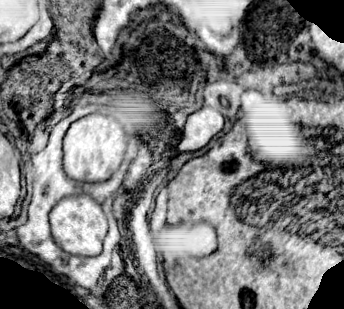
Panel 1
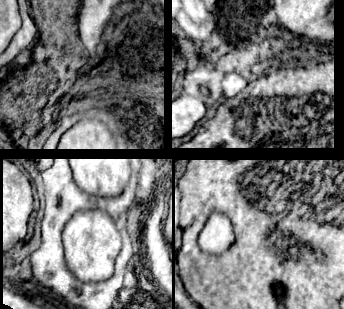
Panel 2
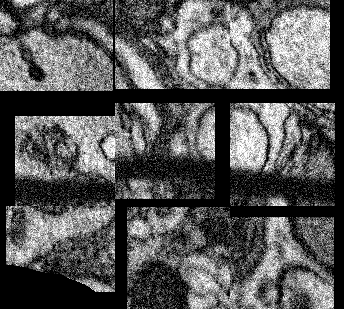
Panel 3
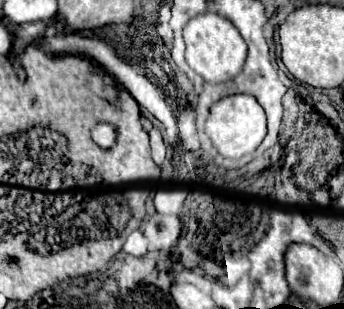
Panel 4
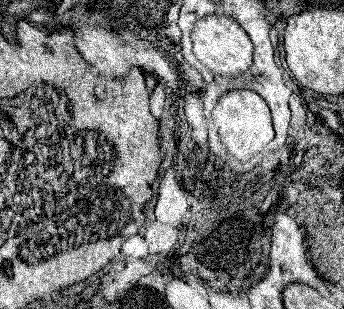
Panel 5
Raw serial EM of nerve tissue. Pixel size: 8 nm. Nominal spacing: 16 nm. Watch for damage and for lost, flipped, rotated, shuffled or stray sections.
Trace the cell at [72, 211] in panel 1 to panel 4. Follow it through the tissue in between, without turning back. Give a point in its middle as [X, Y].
[215, 47]

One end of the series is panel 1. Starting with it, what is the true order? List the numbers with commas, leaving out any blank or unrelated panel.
1, 2, 3, 4, 5

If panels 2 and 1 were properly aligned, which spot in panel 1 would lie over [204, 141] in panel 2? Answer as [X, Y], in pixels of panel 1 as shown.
[215, 158]

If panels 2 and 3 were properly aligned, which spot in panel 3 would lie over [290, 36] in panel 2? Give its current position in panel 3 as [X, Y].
[91, 270]

